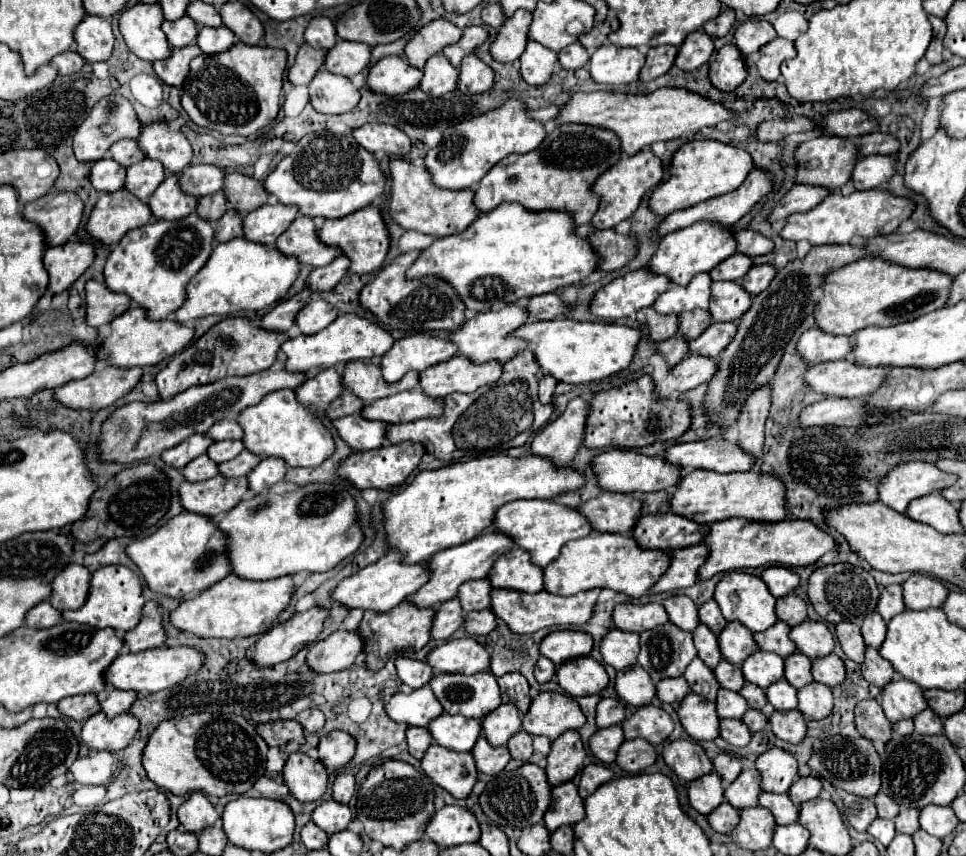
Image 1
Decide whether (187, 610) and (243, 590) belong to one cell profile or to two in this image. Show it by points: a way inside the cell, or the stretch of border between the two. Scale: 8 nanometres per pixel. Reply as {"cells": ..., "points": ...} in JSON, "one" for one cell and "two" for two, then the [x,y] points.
{"cells":"one","points":[[215,593]]}

